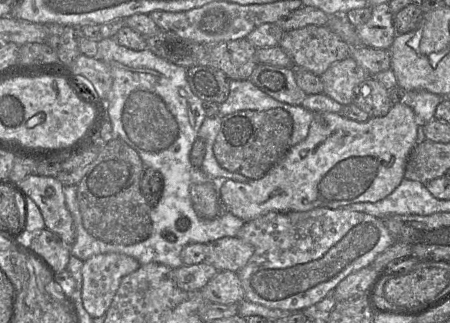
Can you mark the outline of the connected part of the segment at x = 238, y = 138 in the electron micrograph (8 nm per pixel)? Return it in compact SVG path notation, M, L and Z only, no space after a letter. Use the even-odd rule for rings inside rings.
M283 109L237 111L222 117L214 155L222 168L251 180L260 179L287 153L292 132L292 117Z

